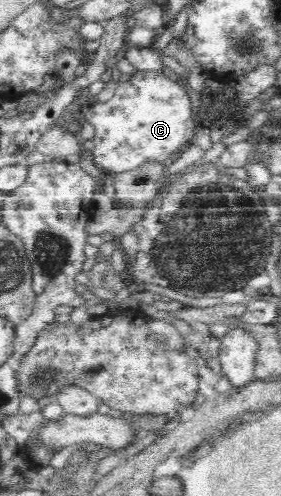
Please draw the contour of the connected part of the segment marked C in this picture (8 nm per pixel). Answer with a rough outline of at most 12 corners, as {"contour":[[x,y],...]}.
{"contour":[[133,70],[89,103],[87,155],[107,175],[195,139],[183,86]]}

